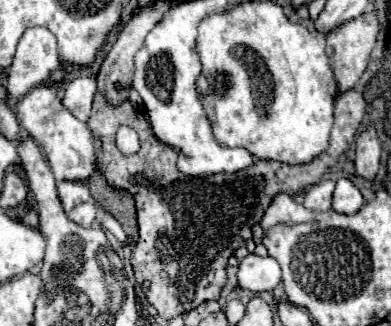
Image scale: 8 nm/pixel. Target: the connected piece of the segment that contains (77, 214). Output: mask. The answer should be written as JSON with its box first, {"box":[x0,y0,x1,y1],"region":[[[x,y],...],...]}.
{"box":[68,203,96,227],"region":[[[82,203],[78,207],[74,207],[70,213],[68,213],[68,219],[82,225],[82,227],[90,227],[92,221],[96,219],[96,207],[94,203]]]}

